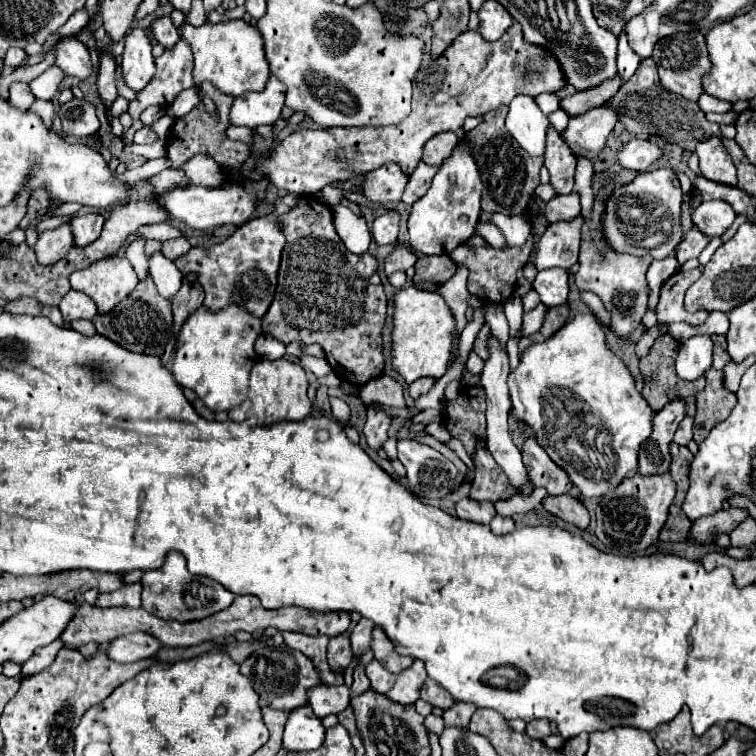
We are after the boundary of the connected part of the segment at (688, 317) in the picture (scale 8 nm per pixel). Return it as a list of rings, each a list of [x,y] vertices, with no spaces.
[[[697,267],[693,271],[677,271],[663,283],[659,303],[657,303],[657,319],[661,325],[669,325],[675,321],[685,321],[689,325],[701,325],[709,319],[709,311],[699,309],[695,313],[689,313],[685,311],[685,305],[683,305],[685,291],[699,277],[701,277],[701,269]]]

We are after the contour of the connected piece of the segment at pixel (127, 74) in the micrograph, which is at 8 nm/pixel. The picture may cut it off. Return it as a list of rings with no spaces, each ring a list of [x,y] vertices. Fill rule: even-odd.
[[[135,27],[125,37],[125,51],[123,51],[123,61],[121,61],[123,79],[135,91],[145,87],[151,81],[153,73],[157,71],[151,49],[153,45],[147,35],[147,29]]]

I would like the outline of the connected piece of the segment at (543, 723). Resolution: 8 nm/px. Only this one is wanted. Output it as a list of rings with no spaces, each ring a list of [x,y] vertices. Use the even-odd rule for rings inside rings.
[[[535,719],[535,721],[529,721],[525,733],[527,733],[529,737],[533,737],[533,739],[545,739],[545,737],[551,735],[549,721],[547,721],[547,719]]]

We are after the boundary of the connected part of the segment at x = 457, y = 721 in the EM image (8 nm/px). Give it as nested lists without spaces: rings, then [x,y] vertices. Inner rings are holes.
[[[455,703],[451,709],[447,709],[443,713],[443,719],[445,719],[447,725],[469,729],[469,723],[471,723],[471,717],[473,717],[475,709],[477,707],[473,707],[473,703]]]

